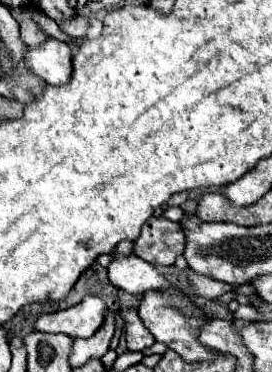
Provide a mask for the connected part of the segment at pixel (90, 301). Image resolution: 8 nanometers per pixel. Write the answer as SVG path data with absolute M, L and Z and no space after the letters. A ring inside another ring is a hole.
M88 295L78 305L56 311L40 313L34 327L44 333L64 333L70 337L90 337L102 325L106 305L100 297Z

